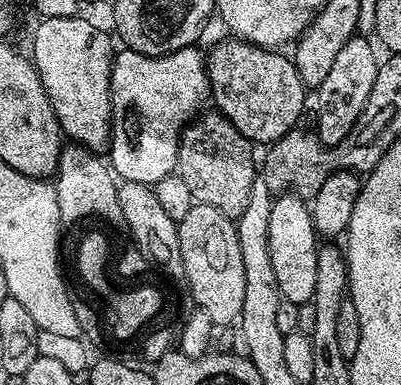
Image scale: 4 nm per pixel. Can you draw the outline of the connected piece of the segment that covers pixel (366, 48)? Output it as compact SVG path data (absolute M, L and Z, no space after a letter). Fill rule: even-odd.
M364 35L351 37L338 51L334 64L322 79L322 83L314 91L316 97L316 125L314 132L320 137L322 144L335 147L350 135L358 115L362 115L362 107L366 107L366 99L370 99L370 91L374 87L374 79L378 75L381 62L376 61L376 53L372 50L373 42Z

